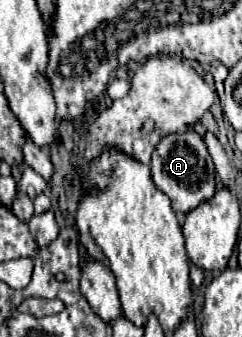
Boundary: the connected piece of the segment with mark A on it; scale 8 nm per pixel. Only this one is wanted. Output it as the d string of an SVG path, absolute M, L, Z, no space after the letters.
M193 130L183 136L169 134L161 140L151 156L151 178L155 186L165 196L169 196L175 214L191 212L193 208L197 208L197 204L213 198L215 194L215 166L211 154L207 152L205 142Z

